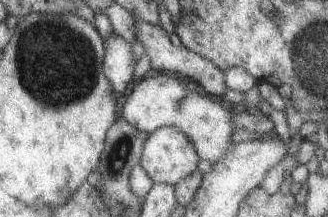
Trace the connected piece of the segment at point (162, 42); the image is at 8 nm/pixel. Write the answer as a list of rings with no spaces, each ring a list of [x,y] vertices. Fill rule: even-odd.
[[[134,23],[135,41],[139,41],[143,47],[143,53],[150,60],[149,67],[151,72],[157,73],[160,71],[171,71],[176,76],[181,75],[189,79],[189,83],[196,83],[200,86],[201,92],[206,92],[210,95],[220,96],[226,87],[224,85],[224,71],[218,69],[214,63],[210,63],[204,59],[202,55],[198,55],[176,42],[169,34],[158,25],[150,25],[147,23]]]

